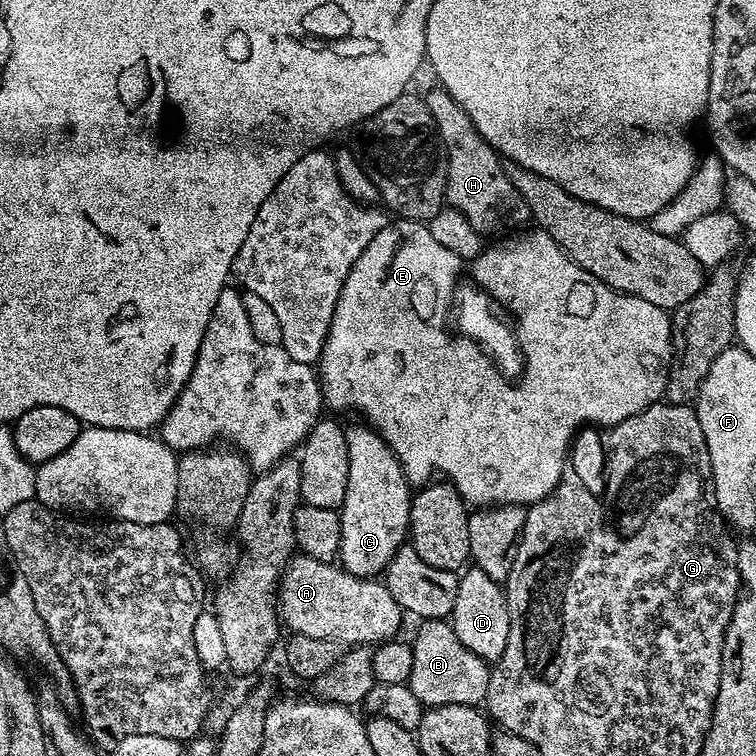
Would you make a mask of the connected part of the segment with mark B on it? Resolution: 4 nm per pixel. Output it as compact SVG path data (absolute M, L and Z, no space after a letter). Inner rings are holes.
M447 619L425 620L419 625L416 637L410 640L412 645L412 665L407 678L408 689L420 700L421 705L470 704L480 706L485 703L488 694L489 661L478 658L454 634Z

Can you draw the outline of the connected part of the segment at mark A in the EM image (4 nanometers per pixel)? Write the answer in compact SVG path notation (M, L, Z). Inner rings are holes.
M305 554L293 555L278 581L278 616L289 633L330 638L342 646L364 646L367 640L387 642L397 635L400 623L406 619L387 584L355 576L339 563Z

